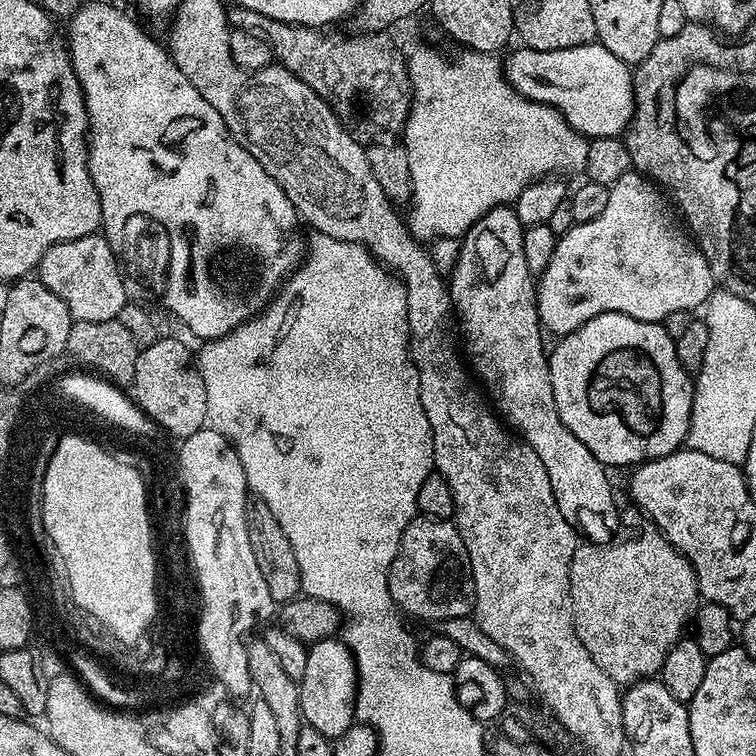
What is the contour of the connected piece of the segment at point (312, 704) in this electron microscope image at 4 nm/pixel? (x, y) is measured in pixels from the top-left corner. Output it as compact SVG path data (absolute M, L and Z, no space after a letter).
M331 638L313 643L308 649L306 674L302 674L298 683L303 723L333 742L346 734L356 720L356 663L343 639Z

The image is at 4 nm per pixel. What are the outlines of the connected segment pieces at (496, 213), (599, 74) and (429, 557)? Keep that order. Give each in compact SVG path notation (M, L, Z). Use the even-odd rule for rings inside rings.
M501 206L491 208L485 216L478 218L478 222L474 222L474 226L470 226L460 240L458 262L450 277L450 291L454 312L459 320L458 328L462 333L462 348L475 379L482 388L484 383L483 391L490 397L503 423L525 444L529 444L538 458L542 458L542 466L546 466L546 475L550 478L558 510L562 510L562 518L566 518L566 522L570 522L585 541L607 544L618 528L618 512L616 516L612 509L609 469L600 464L598 458L594 458L594 454L586 450L582 442L578 442L578 438L574 438L558 414L548 369L549 353L546 348L544 352L545 333L542 331L540 309L536 303L537 285L534 283L534 274L526 266L526 253L522 250L524 229L515 207Z
M598 42L566 46L566 50L534 50L517 47L512 56L512 69L507 69L508 85L520 96L558 110L566 122L585 138L619 137L627 129L636 111L632 93L633 69L624 64L606 46Z
M417 515L402 534L398 554L388 571L388 585L393 604L409 617L412 615L420 620L437 622L469 615L476 602L476 587L472 581L470 554L466 550L466 542L462 542L462 534L455 523L452 520L431 520L428 516Z

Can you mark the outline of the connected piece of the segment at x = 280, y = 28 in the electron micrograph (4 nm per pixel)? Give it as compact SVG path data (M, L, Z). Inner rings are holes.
M239 6L229 9L228 20L231 27L255 28L267 40L272 49L273 59L322 96L347 127L356 130L356 127L362 124L366 128L378 128L377 131L386 132L401 129L408 120L411 84L407 57L388 36L389 33L359 33L352 34L352 37L326 34L327 32L321 29L282 23L280 20L266 18L264 15L258 15L256 11Z

